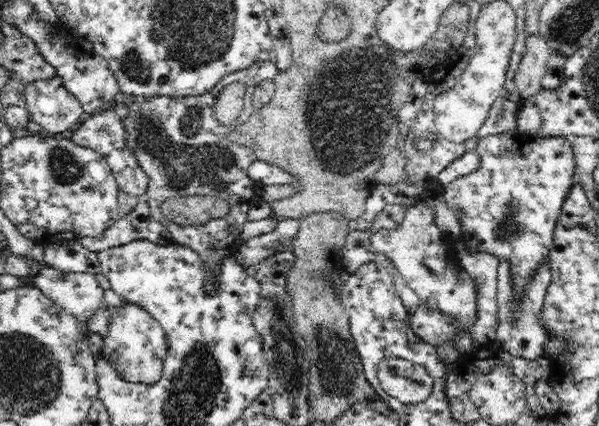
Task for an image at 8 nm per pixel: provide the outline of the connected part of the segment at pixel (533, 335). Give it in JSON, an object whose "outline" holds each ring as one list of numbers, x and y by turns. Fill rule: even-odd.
{"outline":[[508,258,500,260,497,269,496,286,496,316,498,316,498,327,496,327,496,342,501,344,510,354,516,357,528,359,542,358,545,351,544,345,548,343,546,333,541,325,541,312,543,299,547,287,552,283,552,272,550,272,549,258,542,258,527,280,519,287,514,286,514,272]]}

